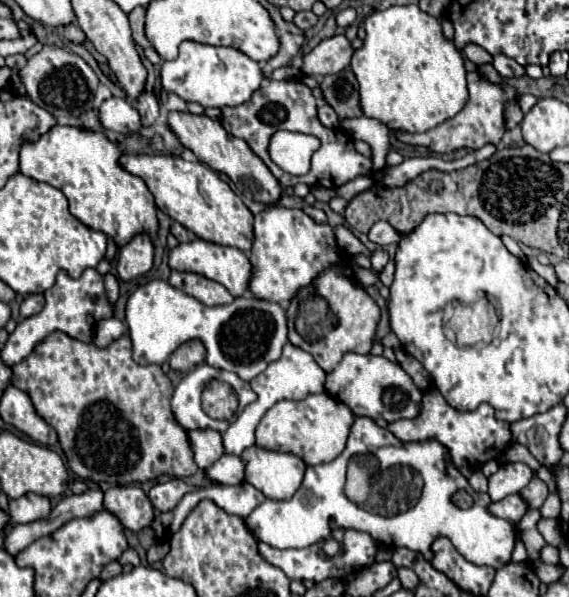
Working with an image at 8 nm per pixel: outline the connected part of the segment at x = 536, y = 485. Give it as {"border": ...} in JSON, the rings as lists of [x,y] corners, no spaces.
{"border":[[[535,475],[535,477],[531,479],[531,483],[521,491],[521,497],[529,503],[529,509],[539,509],[539,507],[545,503],[547,495],[549,495],[549,489],[547,489],[547,485],[545,485],[537,475]]]}

